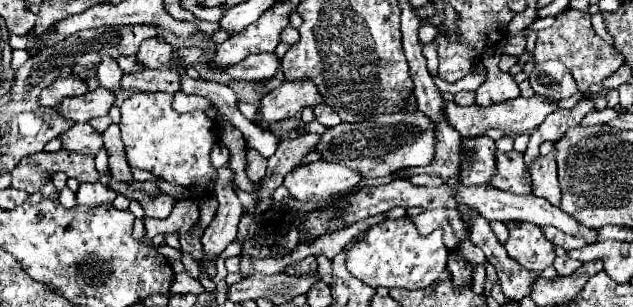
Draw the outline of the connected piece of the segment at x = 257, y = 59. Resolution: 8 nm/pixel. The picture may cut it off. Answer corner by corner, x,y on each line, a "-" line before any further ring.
259,53
251,55
245,61
233,65
227,69
227,73
233,79
245,79
245,81
261,81
269,79
277,73
281,59
275,53

